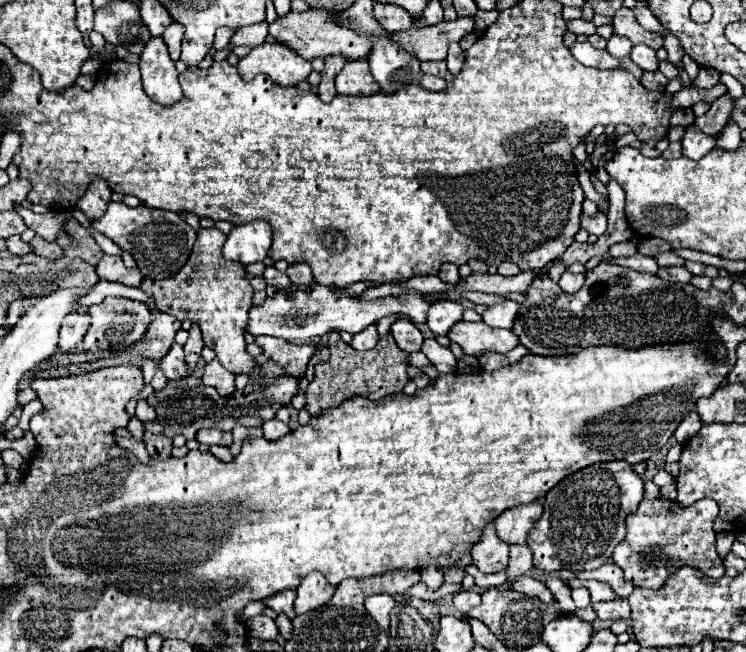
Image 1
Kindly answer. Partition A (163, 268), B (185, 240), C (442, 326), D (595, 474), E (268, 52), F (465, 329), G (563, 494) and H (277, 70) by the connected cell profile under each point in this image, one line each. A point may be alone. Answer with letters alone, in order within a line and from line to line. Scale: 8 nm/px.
A B
C
D G
E H
F

